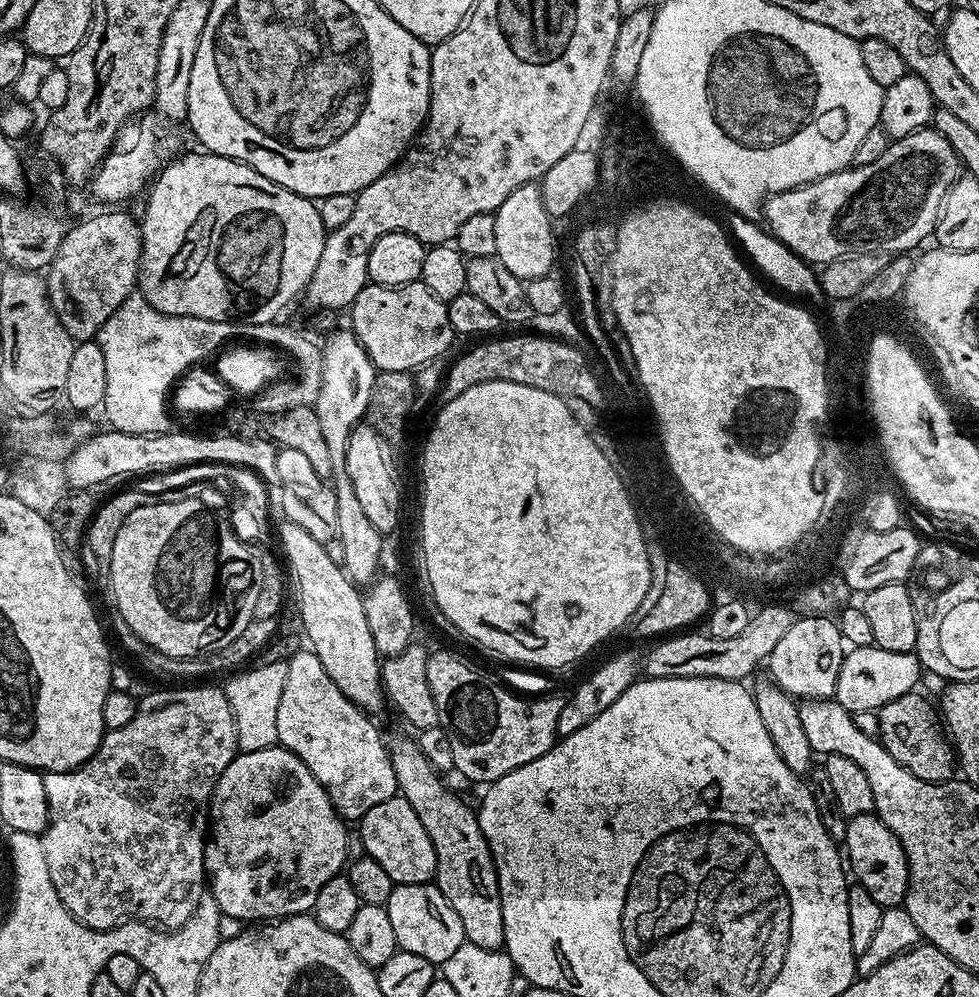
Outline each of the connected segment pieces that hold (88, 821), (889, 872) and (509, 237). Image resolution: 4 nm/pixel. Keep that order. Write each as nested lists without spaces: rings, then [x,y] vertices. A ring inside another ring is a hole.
[[[180,686],[176,690],[158,690],[145,693],[137,703],[132,720],[120,729],[105,731],[104,741],[100,749],[89,758],[80,768],[72,772],[44,772],[44,785],[48,799],[48,826],[42,833],[43,850],[45,852],[47,879],[52,880],[62,906],[77,920],[94,931],[106,931],[121,923],[125,918],[131,917],[131,912],[140,912],[145,921],[165,924],[168,930],[179,930],[186,921],[196,913],[196,907],[206,894],[206,824],[200,820],[188,820],[192,812],[188,809],[193,803],[198,804],[204,800],[213,799],[216,784],[221,774],[230,766],[230,762],[238,754],[236,748],[236,728],[238,721],[232,713],[225,689],[216,686]]]
[[[872,812],[851,817],[847,821],[847,832],[842,840],[845,845],[848,844],[846,860],[855,883],[864,887],[870,898],[874,898],[874,902],[883,909],[903,905],[904,898],[908,895],[908,861],[904,859],[900,841],[880,821],[880,817]]]
[[[537,183],[523,184],[514,190],[513,194],[502,202],[502,206],[496,208],[493,216],[497,241],[495,256],[509,272],[527,282],[547,276],[553,271],[554,238],[550,226],[552,218],[544,208]]]

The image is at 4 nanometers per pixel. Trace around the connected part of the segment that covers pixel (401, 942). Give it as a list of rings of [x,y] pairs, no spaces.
[[[435,883],[397,884],[387,902],[390,926],[394,926],[394,938],[403,951],[418,954],[437,966],[444,965],[465,944],[462,918],[456,912],[453,901]]]

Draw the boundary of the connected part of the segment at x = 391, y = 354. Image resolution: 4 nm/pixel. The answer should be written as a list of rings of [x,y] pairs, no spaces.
[[[422,282],[389,288],[386,284],[367,284],[350,309],[351,331],[362,342],[372,365],[380,372],[412,372],[419,364],[436,360],[452,344],[454,331],[448,305]]]

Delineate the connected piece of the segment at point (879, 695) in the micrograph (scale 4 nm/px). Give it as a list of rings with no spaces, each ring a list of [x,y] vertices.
[[[875,646],[852,648],[845,651],[844,661],[838,670],[835,700],[847,712],[871,712],[880,710],[884,704],[913,691],[921,683],[922,669],[912,652],[882,650]]]

